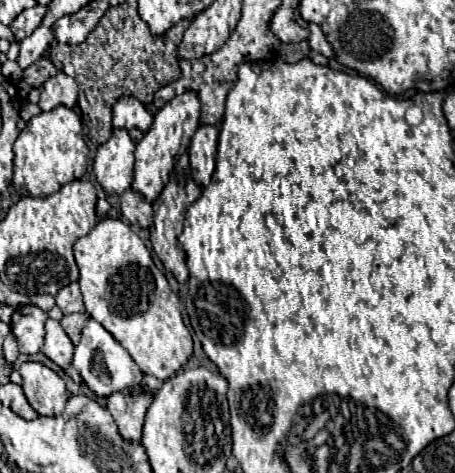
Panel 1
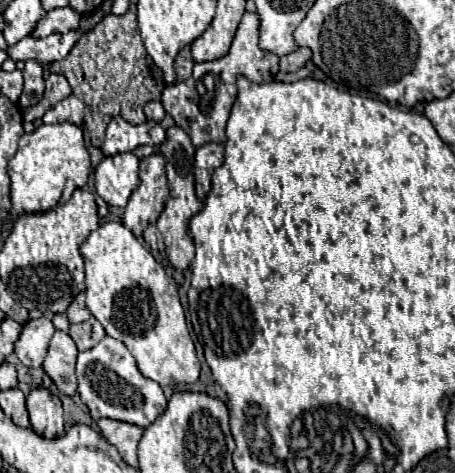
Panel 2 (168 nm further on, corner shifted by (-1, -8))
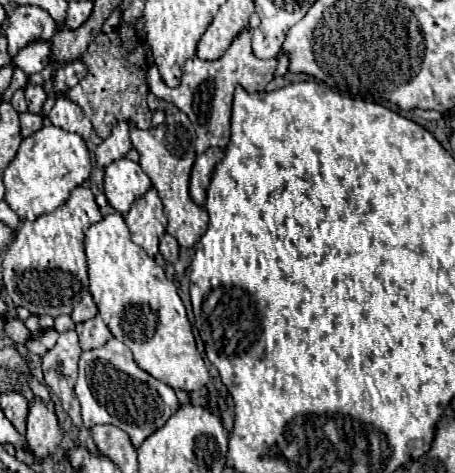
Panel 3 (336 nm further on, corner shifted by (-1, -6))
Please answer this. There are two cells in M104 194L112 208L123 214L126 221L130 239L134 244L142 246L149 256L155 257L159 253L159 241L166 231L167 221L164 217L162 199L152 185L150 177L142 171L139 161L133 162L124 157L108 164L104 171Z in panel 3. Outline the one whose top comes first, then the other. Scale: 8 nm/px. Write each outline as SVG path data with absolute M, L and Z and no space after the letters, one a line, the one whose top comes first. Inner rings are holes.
M124 157L108 164L104 171L104 194L112 208L119 214L127 214L136 198L152 187L150 177L142 171L139 161Z
M154 185L134 200L130 211L123 217L132 242L142 246L149 256L155 257L159 253L159 241L166 231L167 221L162 199Z

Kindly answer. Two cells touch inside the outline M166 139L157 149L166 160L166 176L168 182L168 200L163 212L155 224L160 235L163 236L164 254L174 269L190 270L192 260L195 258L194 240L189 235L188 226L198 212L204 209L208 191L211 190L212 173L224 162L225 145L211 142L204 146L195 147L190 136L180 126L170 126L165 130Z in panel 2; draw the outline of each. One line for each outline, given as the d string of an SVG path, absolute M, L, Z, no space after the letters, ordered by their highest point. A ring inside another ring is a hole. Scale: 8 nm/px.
M170 126L165 130L166 139L157 149L164 155L166 160L166 176L168 182L168 200L164 206L163 212L158 217L155 224L160 235L163 236L164 254L169 264L174 269L188 271L190 270L192 260L195 258L194 240L189 235L188 226L198 212L204 209L203 201L200 201L195 194L195 174L193 164L195 161L195 152L197 147L192 143L190 136L180 128L180 126Z
M211 142L197 147L193 164L195 174L195 194L200 201L205 201L211 190L212 173L224 162L225 145Z

